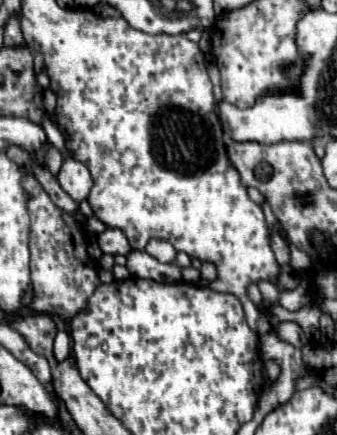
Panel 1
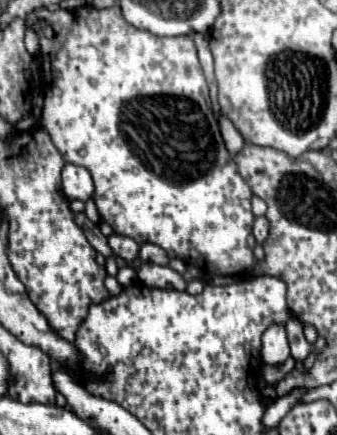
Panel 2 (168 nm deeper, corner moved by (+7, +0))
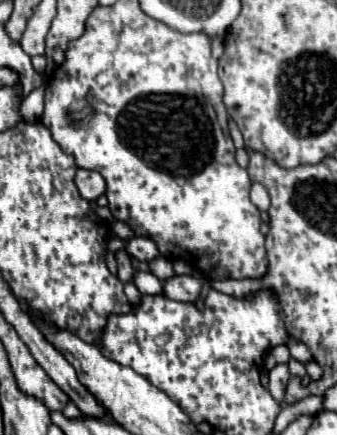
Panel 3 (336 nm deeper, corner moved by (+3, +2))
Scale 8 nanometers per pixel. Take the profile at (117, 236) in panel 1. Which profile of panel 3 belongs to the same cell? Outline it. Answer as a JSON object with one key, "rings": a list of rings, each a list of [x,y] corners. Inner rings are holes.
{"rings":[[[133,236],[133,238],[125,240],[125,252],[141,262],[149,262],[149,260],[153,260],[153,256],[159,256],[153,240],[143,238],[143,236]]]}

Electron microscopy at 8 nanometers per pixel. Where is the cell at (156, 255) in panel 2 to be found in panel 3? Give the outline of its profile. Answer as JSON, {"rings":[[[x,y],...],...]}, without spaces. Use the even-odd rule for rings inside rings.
{"rings":[[[157,256],[149,262],[149,270],[159,278],[159,280],[165,280],[165,276],[173,276],[173,266],[171,262],[165,258],[165,256]]]}

